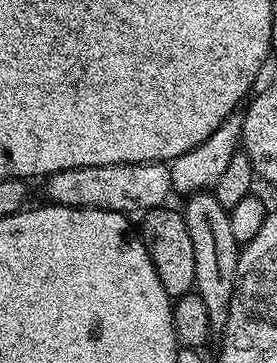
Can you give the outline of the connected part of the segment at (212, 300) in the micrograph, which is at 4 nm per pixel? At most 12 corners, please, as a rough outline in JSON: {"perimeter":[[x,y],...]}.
{"perimeter":[[214,193],[181,206],[194,293],[212,331],[229,320],[241,244]]}

